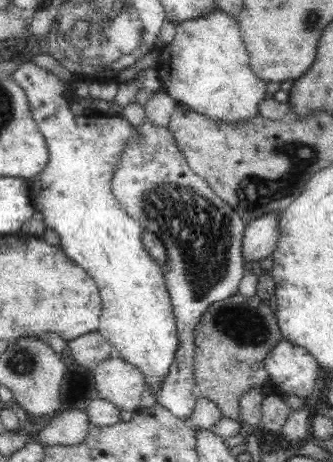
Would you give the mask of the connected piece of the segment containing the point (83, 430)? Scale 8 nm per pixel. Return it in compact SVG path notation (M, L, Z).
M67 409L55 415L50 424L40 432L40 438L44 445L49 446L80 444L89 435L90 424L85 410Z

